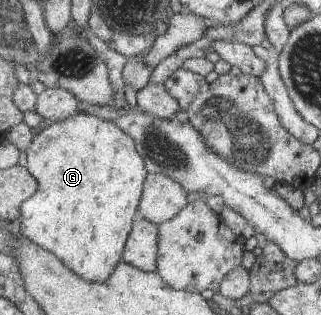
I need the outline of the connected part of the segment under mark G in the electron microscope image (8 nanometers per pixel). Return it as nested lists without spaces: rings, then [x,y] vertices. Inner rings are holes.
[[[86,112],[77,113],[69,119],[54,122],[35,136],[27,151],[27,167],[39,181],[39,189],[21,205],[21,217],[16,227],[20,234],[59,257],[79,277],[107,281],[117,263],[124,259],[149,175],[136,141],[120,121],[102,119]]]

